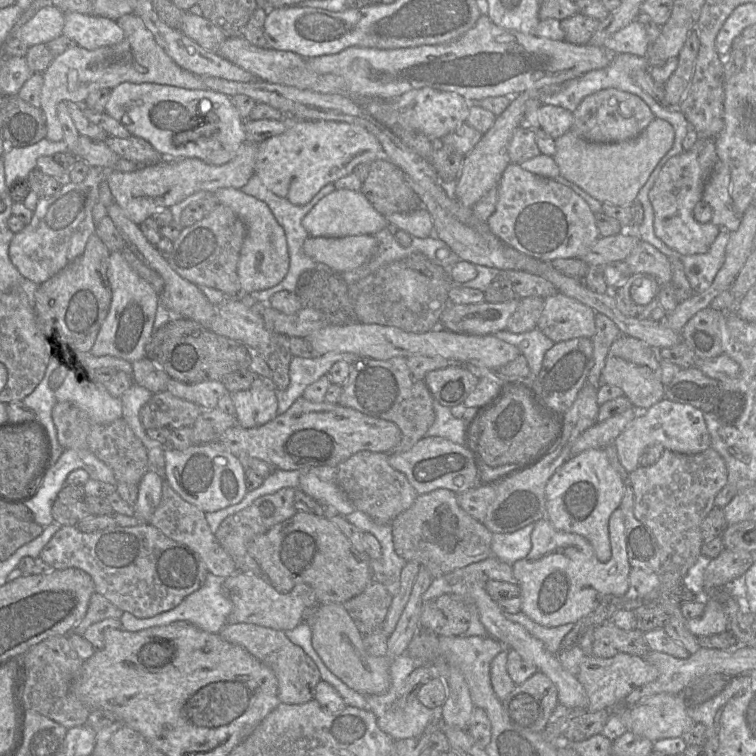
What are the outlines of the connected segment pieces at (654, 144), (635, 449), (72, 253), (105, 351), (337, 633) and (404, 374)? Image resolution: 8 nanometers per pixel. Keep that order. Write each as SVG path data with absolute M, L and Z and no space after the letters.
M655 118L636 138L618 143L593 143L569 130L555 140L556 151L552 156L560 170L560 176L572 182L584 192L602 204L619 207L631 207L639 190L645 185L649 176L668 153L674 143L674 129L665 120Z
M663 398L648 409L639 411L638 416L617 436L613 444L617 449L621 464L630 473L639 466L639 459L643 451L651 444L661 444L665 449L680 454L697 454L711 447L711 438L700 409Z
M120 158L113 168L91 167L88 175L81 183L66 183L60 191L48 198L40 198L33 211L31 222L22 231L14 234L9 245L9 258L19 273L25 278L40 285L64 269L79 257L85 250L89 237L95 233L96 223L93 219L93 208L99 200L99 187L113 171L132 172L139 165Z
M111 252L108 260L107 278L110 283L112 300L91 349L94 356L114 356L130 363L145 357L145 347L154 333L154 321L158 306L158 294L127 263L122 252Z
M341 603L318 605L306 620L312 630L312 646L326 667L351 689L365 695L379 695L391 685L390 665L387 656L369 654L363 644L363 636Z
M363 357L350 364L349 376L342 385L338 404L395 423L401 430L402 437L392 452L401 453L410 450L426 436L435 420L433 399L424 381L411 374L406 357L388 360Z

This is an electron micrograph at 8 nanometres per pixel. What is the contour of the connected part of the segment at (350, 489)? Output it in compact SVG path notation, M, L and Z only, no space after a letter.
M359 451L339 463L336 482L359 510L379 523L391 523L399 514L407 510L418 497L418 493L407 477L391 467L388 454L372 451Z

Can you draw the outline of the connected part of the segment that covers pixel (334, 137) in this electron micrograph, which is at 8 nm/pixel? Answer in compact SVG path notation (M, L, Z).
M291 120L286 131L258 144L255 175L275 195L305 205L327 184L353 173L361 163L386 160L377 138L362 126L343 121Z

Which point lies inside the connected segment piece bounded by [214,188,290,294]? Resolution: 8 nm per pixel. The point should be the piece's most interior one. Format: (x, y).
(264, 261)

